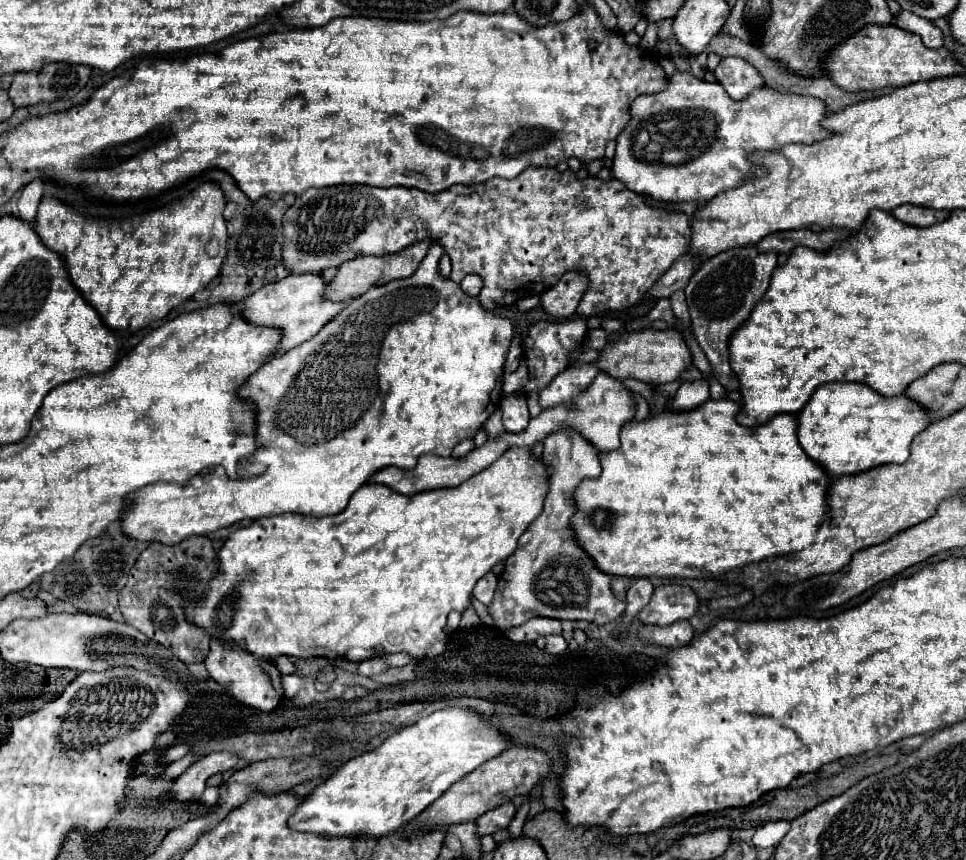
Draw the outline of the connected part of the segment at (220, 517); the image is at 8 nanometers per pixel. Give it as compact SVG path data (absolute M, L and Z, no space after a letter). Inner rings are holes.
M432 245L416 269L414 275L408 279L390 281L386 285L372 287L364 295L356 297L348 307L344 307L322 331L318 331L310 341L300 343L298 347L280 353L276 357L270 357L258 373L250 375L248 383L238 389L238 397L244 401L250 401L254 405L256 413L256 429L254 437L258 443L258 449L242 459L238 463L236 479L230 479L222 467L210 467L198 473L196 477L184 481L184 483L154 483L148 485L136 493L130 493L124 499L124 513L120 517L120 529L126 537L138 539L138 541L158 541L164 545L176 545L182 539L190 535L206 535L212 531L218 531L222 527L228 527L242 519L258 519L266 515L278 515L278 513L300 513L310 517L330 517L342 513L342 509L348 505L348 499L352 493L362 487L370 475L384 467L400 467L400 469L414 469L418 463L418 457L422 453L434 453L440 457L450 457L456 443L462 439L470 439L476 435L476 431L484 425L484 421L500 407L502 397L502 375L504 375L504 361L506 353L512 341L512 323L508 319L500 319L494 313L488 313L482 309L480 301L476 297L468 297L458 283L450 279L442 279L438 273L438 261L444 255L440 245Z

